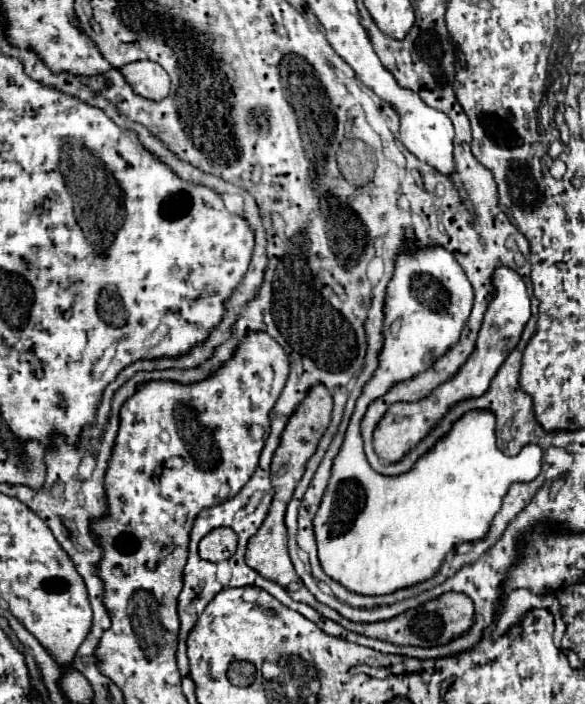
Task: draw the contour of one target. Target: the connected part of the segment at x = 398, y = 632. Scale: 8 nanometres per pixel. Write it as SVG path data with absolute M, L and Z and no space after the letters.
M303 585L301 591L291 593L291 597L295 601L311 605L321 615L329 617L335 623L341 623L349 631L355 631L355 633L361 633L361 635L367 635L367 637L375 637L375 639L381 639L381 641L389 641L389 643L397 641L397 645L417 645L417 647L433 647L433 645L449 643L453 637L459 637L461 633L465 633L469 629L469 625L473 625L473 613L475 613L473 601L445 601L445 597L437 597L437 599L431 599L431 601L423 603L421 607L415 607L415 609L409 609L409 611L397 615L397 625L393 625L393 621L389 621L389 619L387 621L377 621L377 623L355 623L355 621L349 621L349 619L341 617L335 609L319 603L309 593L309 589L305 585Z

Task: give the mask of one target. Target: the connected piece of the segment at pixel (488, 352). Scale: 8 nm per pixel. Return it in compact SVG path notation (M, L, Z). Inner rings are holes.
M503 265L503 267L497 267L493 273L493 287L495 287L495 295L487 305L481 329L477 333L475 349L469 355L469 359L461 365L461 369L423 399L413 401L413 403L393 403L385 411L383 419L377 423L373 431L373 447L381 459L387 459L389 463L399 461L411 447L419 443L419 439L423 439L429 433L429 429L445 415L445 411L453 403L467 399L467 397L483 395L489 387L489 381L493 379L493 373L497 373L497 369L507 359L509 351L519 343L521 331L531 317L529 295L527 295L525 283L517 271Z

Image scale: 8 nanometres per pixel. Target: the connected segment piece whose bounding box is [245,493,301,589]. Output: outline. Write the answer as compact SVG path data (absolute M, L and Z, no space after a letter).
M275 495L273 501L271 501L271 507L269 507L269 513L263 521L263 525L259 527L259 531L249 539L247 543L247 553L245 553L245 561L251 569L255 569L257 573L261 573L263 577L279 583L281 587L289 587L289 583L301 583L301 579L297 577L295 569L293 569L293 563L289 559L289 553L287 553L287 529L285 529L285 523L283 523L283 515L285 515L285 507L287 507L287 501L291 497L287 495L281 495L279 497Z

